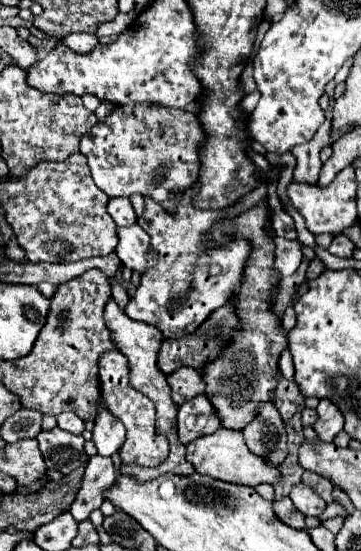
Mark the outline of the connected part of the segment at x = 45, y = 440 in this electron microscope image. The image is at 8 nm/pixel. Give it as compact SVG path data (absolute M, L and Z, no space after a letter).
M55 427L51 431L41 431L37 435L37 441L47 467L57 469L63 475L69 475L71 471L85 467L85 463L89 461L83 449L83 435L73 435Z

